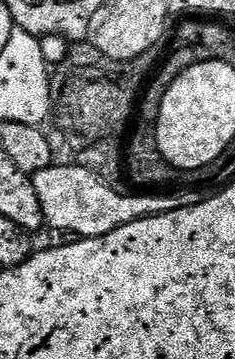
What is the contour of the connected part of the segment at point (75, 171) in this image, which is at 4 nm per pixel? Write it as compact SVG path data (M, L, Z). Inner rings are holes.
M53 165L42 169L42 173L32 176L32 184L42 205L45 224L56 231L65 231L68 237L82 239L102 237L106 233L114 233L114 229L122 229L122 225L130 225L130 221L142 221L155 215L170 213L174 209L193 207L198 202L197 196L168 195L172 193L123 195L123 190L106 185L98 177L94 177L90 169L82 169L78 165Z

